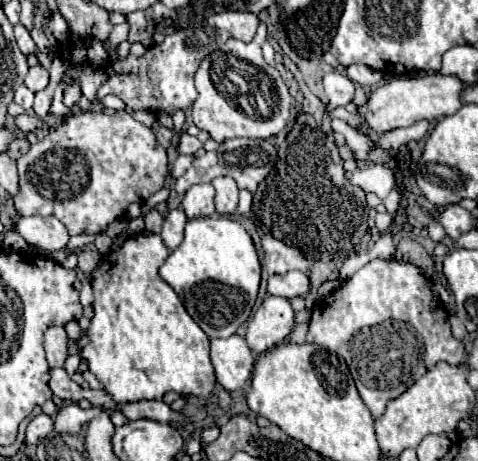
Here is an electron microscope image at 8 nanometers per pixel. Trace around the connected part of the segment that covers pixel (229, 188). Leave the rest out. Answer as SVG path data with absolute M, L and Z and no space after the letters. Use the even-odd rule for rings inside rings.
M220 177L212 181L216 189L216 213L218 215L234 215L238 207L238 187L234 179Z

